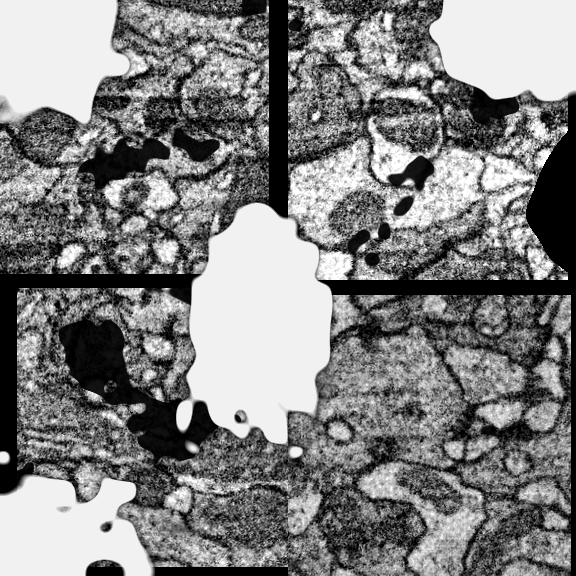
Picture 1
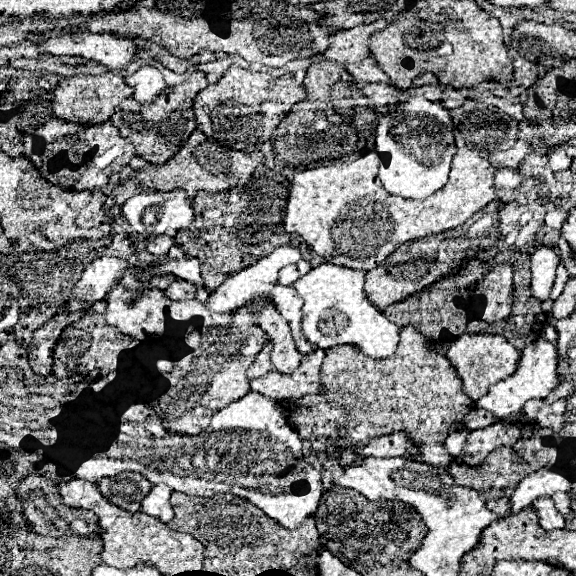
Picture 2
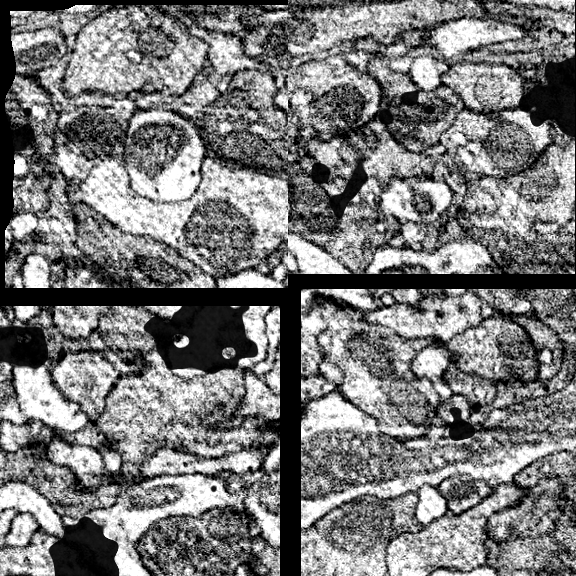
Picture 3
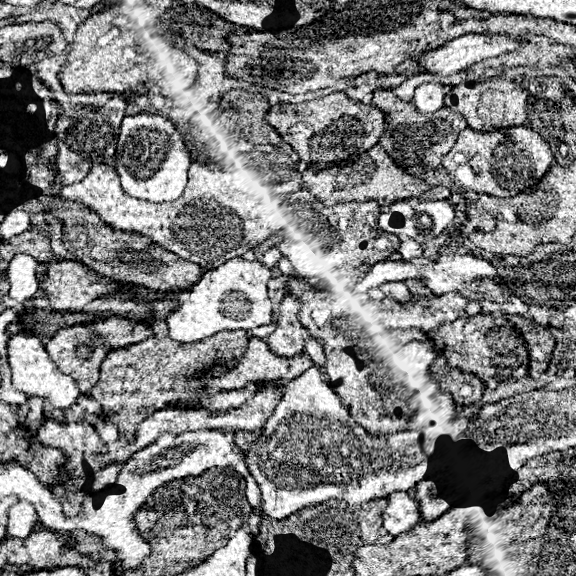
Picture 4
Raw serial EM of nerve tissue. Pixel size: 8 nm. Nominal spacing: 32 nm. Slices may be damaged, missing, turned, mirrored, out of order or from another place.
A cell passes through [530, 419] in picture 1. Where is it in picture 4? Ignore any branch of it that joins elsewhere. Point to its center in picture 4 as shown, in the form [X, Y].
[1, 417]

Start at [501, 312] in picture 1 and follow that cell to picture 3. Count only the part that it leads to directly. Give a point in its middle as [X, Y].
[75, 310]

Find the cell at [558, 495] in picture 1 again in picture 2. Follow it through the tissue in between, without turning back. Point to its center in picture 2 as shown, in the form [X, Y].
[548, 480]

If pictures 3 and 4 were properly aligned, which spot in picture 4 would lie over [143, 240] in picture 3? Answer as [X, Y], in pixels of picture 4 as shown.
[132, 237]

